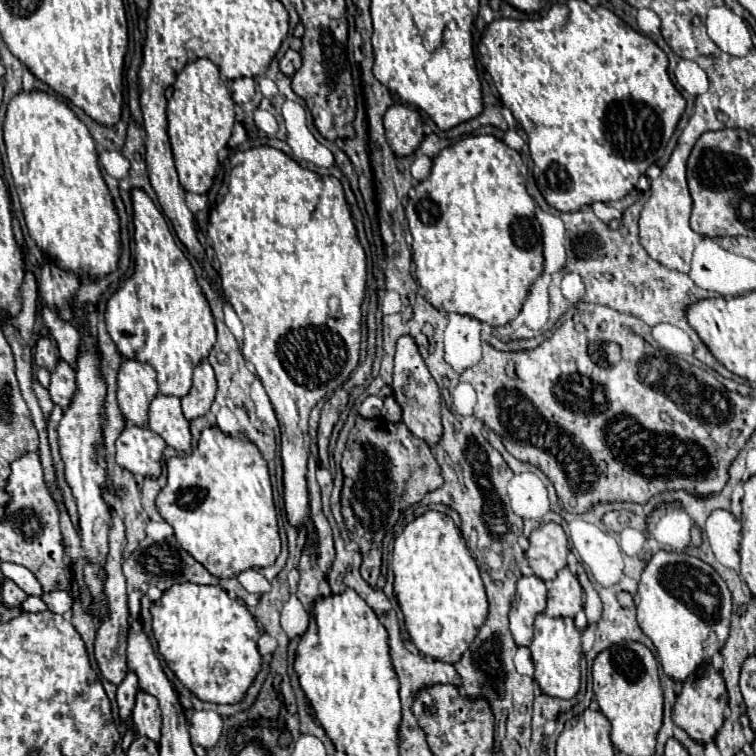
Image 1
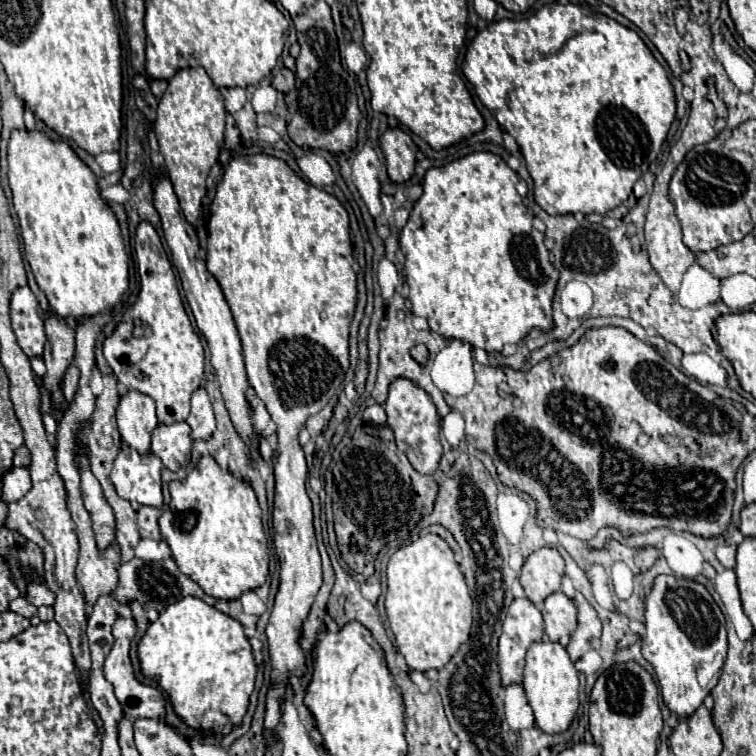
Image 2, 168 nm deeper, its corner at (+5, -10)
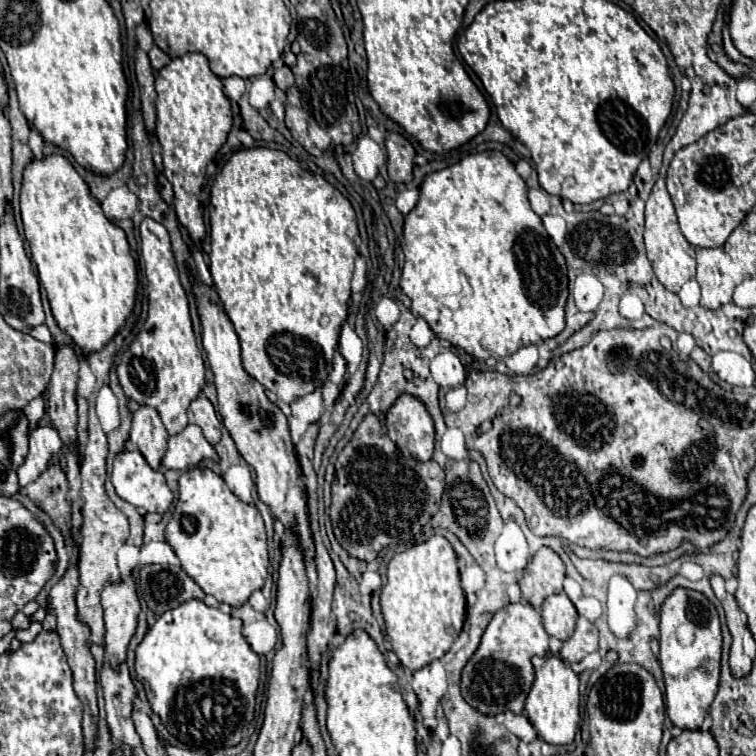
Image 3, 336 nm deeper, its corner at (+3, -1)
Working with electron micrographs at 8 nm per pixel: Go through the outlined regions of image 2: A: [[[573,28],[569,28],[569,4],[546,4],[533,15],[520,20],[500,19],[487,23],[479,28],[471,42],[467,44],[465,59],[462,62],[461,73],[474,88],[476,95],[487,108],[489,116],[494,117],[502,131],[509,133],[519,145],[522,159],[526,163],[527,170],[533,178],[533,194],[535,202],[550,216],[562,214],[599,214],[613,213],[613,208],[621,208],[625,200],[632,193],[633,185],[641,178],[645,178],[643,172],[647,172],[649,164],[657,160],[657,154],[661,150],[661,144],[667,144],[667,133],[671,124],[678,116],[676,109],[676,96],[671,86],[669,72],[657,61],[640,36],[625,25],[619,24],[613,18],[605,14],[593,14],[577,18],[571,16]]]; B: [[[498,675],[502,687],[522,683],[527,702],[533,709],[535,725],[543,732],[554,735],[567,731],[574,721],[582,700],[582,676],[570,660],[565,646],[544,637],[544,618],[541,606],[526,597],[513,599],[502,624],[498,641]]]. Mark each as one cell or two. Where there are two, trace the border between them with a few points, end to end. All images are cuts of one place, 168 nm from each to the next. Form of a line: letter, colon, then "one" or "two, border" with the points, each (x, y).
A: one
B: two, border (543, 637), (533, 641), (526, 650), (521, 677), (522, 682)

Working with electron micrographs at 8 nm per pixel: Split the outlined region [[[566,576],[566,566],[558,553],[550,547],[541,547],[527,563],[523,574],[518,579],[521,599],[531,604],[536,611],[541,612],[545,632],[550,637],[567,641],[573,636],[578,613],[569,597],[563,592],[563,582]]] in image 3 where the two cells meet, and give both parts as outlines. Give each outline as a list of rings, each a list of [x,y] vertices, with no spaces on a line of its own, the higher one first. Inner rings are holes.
[[[541,547],[533,558],[527,563],[523,574],[518,579],[521,591],[521,599],[531,604],[536,611],[542,610],[542,604],[547,597],[563,592],[563,582],[566,576],[566,566],[558,553],[552,551],[550,547]]]
[[[566,593],[547,597],[540,612],[543,627],[550,637],[567,641],[573,636],[578,613]]]

